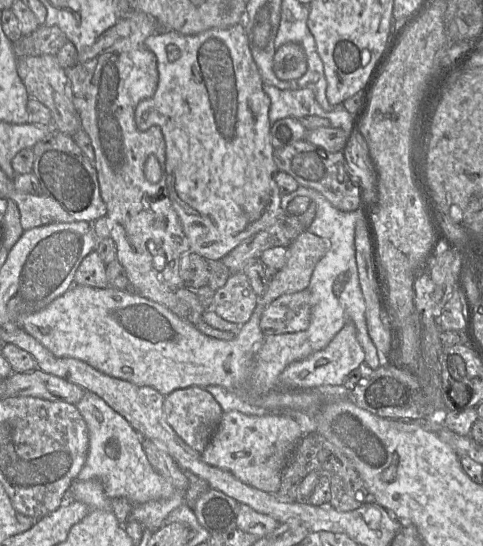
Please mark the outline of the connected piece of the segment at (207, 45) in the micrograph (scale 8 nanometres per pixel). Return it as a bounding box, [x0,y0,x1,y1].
[135,23,281,261]

